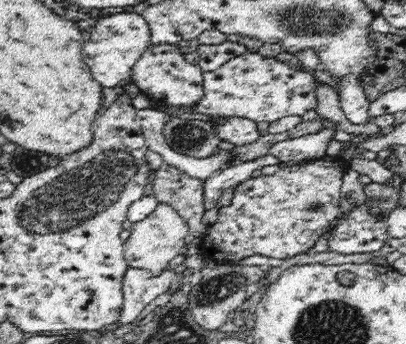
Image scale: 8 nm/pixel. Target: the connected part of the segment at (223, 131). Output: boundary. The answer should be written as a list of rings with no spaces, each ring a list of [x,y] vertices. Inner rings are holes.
[[[230,116],[230,118],[221,118],[216,123],[210,123],[220,140],[227,140],[234,146],[250,144],[261,137],[256,122],[249,118]]]

